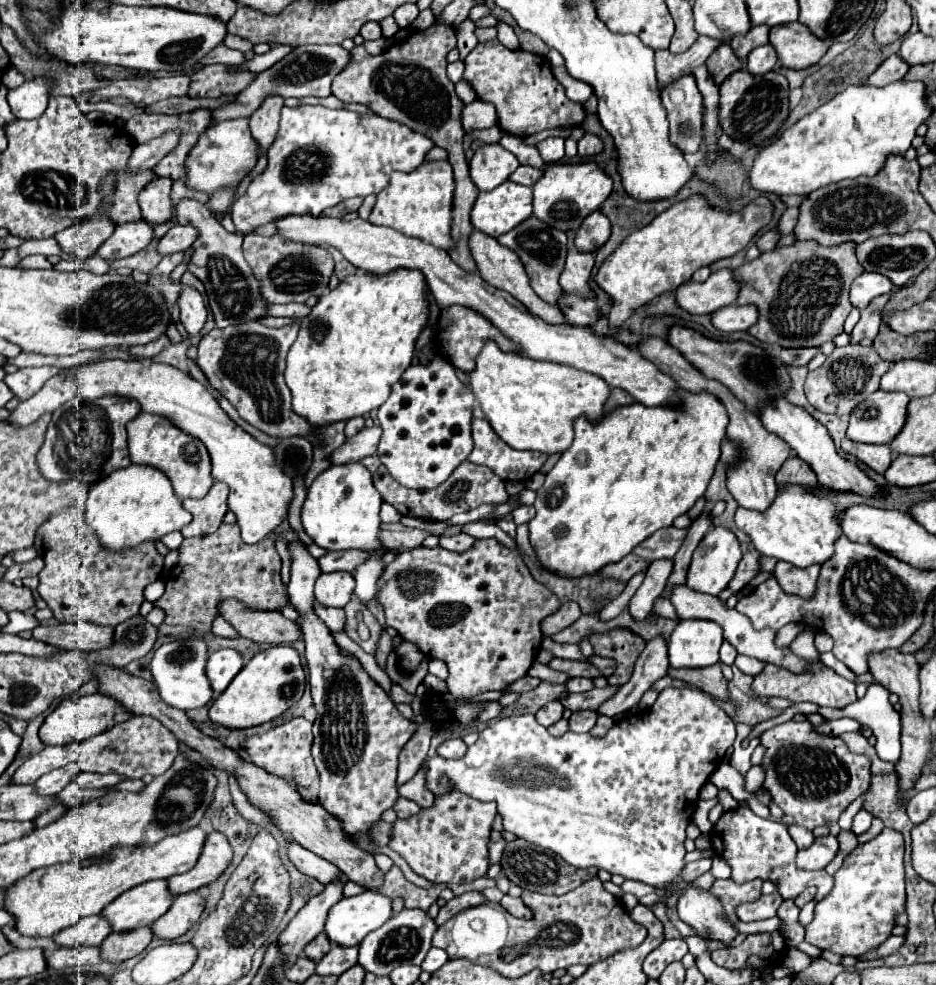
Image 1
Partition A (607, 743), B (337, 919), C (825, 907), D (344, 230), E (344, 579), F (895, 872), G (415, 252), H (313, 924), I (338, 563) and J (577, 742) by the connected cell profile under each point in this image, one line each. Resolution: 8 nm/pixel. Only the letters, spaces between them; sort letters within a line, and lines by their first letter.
A J
B
C F
D G
E
H
I

